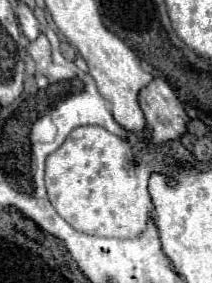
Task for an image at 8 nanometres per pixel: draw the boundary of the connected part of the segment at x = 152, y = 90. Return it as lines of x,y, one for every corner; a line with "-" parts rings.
153,78
145,88
141,88
139,104
145,120
153,128
153,144
175,140
187,130
189,116
165,78

